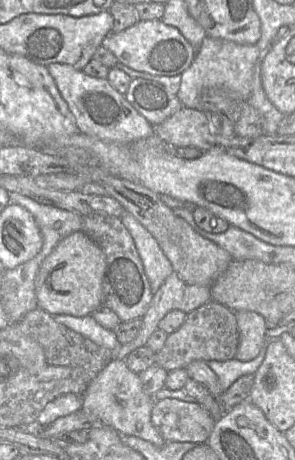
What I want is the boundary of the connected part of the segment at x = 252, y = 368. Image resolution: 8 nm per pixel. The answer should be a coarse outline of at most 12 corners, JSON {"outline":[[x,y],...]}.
{"outline":[[266,338],[258,356],[250,361],[237,358],[208,361],[223,391],[241,376],[255,375],[265,358]]}

